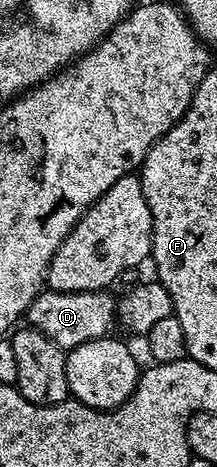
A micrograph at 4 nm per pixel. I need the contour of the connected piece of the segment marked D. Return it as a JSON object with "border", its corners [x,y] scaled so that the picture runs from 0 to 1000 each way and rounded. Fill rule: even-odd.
{"border":[[[189,621],[157,636],[157,645],[129,655],[120,668],[124,698],[147,700],[175,713],[230,722],[249,739],[281,743],[304,756],[332,745],[382,739],[442,724],[493,719],[539,690],[535,651],[539,634],[470,623],[226,623]]]}

